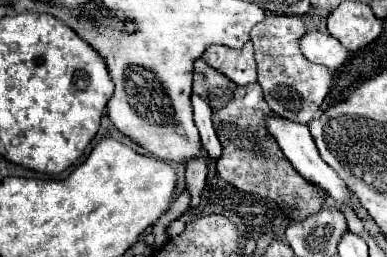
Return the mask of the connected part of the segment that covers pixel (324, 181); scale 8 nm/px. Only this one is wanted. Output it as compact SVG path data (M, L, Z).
M269 118L267 128L269 128L269 132L275 136L275 140L277 140L277 144L281 146L285 158L291 162L291 166L293 166L305 180L309 180L309 182L313 182L315 186L319 186L319 188L323 188L325 192L329 192L339 204L347 204L349 208L353 208L353 204L351 204L353 192L351 192L351 190L347 188L347 184L339 178L339 174L335 174L333 168L329 168L329 164L325 164L325 162L321 160L321 156L319 156L319 152L317 152L317 146L315 146L315 142L313 142L313 138L311 138L311 134L309 134L309 128L307 128L305 124L297 124L297 122L285 120L285 118L281 118L281 120Z

